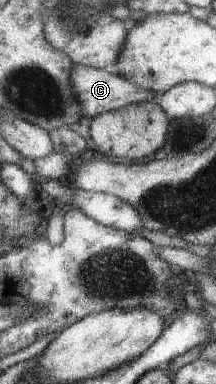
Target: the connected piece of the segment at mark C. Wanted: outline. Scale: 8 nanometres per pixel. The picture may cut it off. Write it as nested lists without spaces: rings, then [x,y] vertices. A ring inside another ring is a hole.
[[[84,65],[74,66],[70,82],[74,87],[78,101],[80,100],[80,106],[86,119],[84,123],[105,112],[115,111],[128,105],[154,101],[157,94],[150,89],[143,89],[139,85],[126,80],[125,77],[113,70],[90,68]]]

